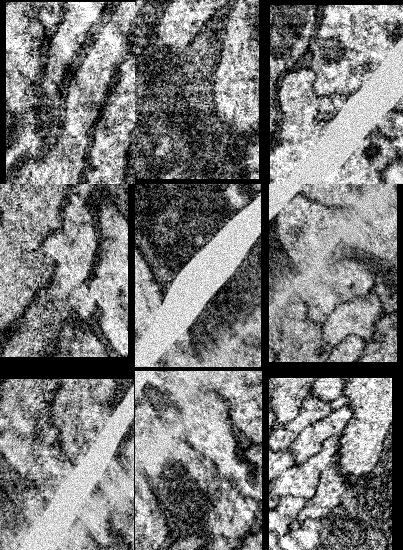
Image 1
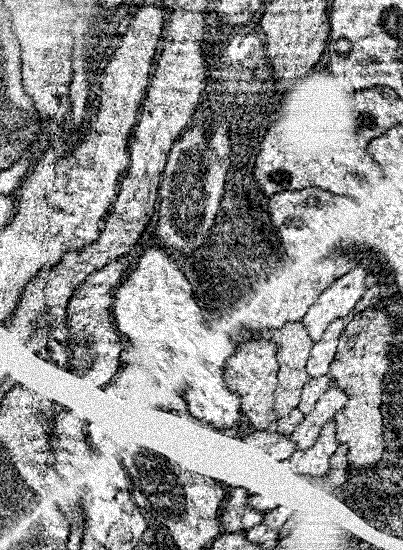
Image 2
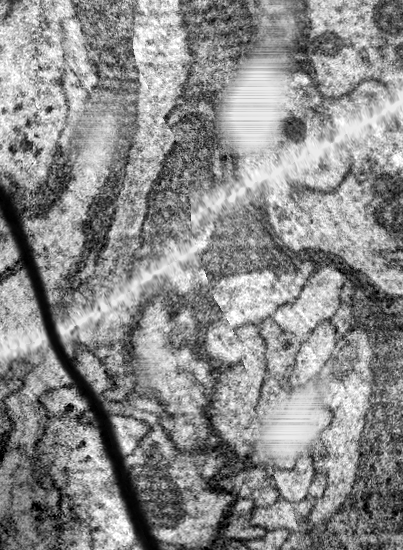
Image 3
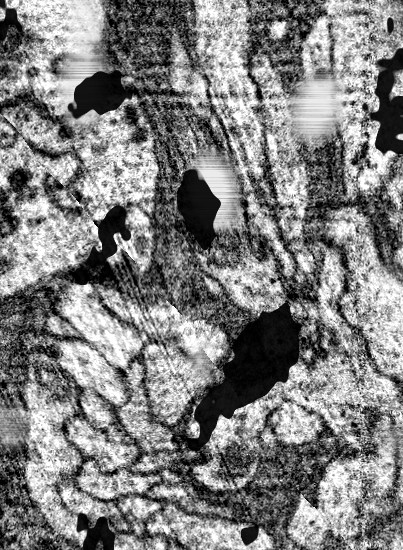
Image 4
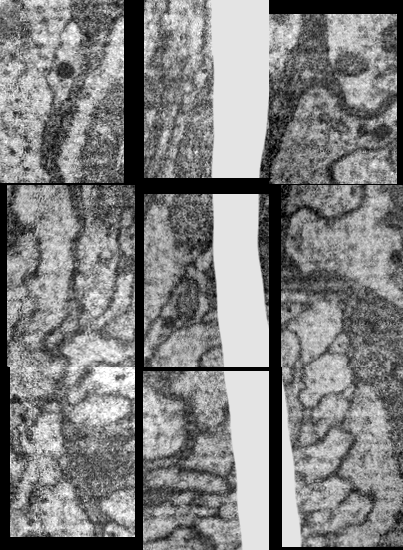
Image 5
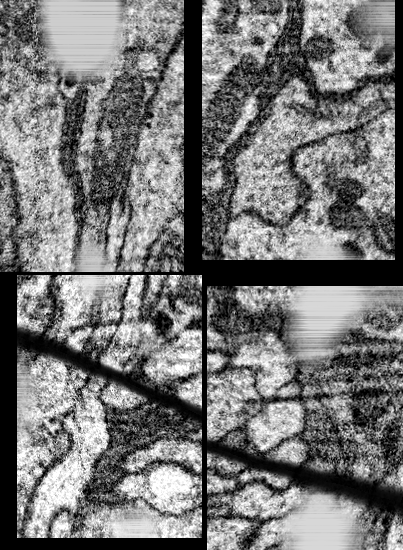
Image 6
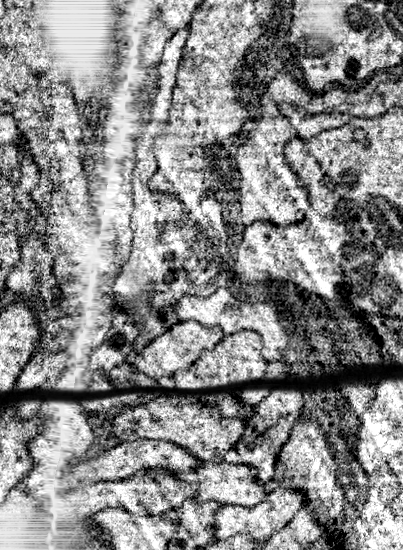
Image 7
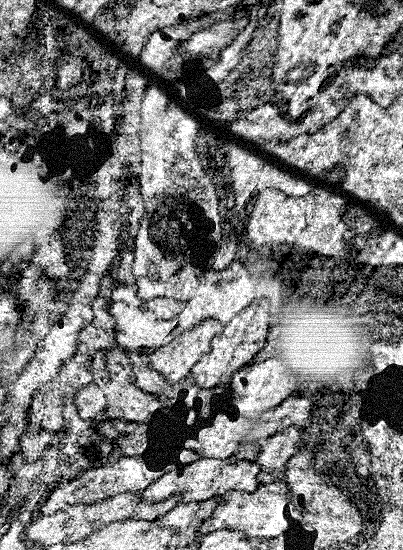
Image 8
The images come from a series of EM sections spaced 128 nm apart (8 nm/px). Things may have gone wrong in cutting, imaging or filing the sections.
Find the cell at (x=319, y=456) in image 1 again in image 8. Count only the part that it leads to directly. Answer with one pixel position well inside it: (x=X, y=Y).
(x=204, y=479)

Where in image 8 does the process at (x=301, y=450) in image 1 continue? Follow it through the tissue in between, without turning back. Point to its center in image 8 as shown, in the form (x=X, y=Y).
(x=271, y=454)

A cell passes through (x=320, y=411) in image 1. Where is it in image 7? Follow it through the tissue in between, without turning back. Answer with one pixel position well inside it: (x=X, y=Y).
(x=289, y=399)

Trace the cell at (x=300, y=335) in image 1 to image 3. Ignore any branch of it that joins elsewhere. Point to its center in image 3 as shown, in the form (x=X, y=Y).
(x=281, y=350)

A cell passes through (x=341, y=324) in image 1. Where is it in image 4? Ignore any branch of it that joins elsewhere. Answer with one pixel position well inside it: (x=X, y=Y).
(x=116, y=341)

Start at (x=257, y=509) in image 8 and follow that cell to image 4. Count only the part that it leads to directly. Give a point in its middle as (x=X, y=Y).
(x=76, y=501)

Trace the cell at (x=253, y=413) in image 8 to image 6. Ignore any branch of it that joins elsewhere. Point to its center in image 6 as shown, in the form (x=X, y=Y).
(x=282, y=419)

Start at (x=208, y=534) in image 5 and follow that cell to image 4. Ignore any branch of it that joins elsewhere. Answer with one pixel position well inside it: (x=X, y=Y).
(x=137, y=509)

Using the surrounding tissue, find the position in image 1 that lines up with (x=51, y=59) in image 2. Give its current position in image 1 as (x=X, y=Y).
(x=21, y=73)

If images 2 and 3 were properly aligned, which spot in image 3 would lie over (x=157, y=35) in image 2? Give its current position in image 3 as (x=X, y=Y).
(x=133, y=81)

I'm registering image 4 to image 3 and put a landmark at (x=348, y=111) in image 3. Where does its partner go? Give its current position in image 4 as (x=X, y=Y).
(x=41, y=134)

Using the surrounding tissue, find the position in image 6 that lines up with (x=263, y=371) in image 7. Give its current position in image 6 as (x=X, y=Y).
(x=255, y=398)

